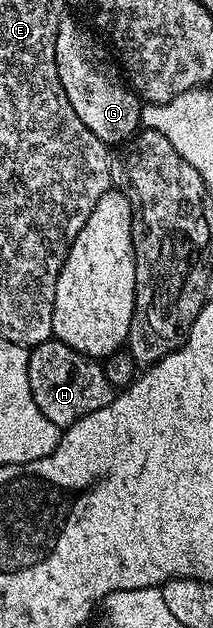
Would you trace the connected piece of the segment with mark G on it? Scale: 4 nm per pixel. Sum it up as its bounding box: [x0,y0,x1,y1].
[57,18,141,146]

